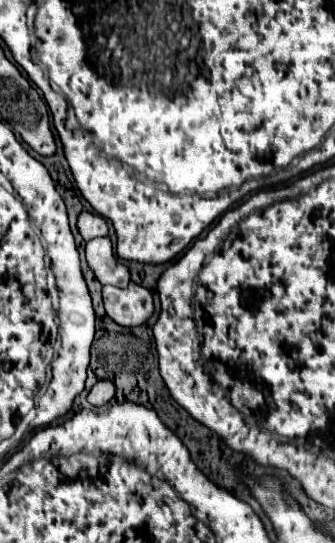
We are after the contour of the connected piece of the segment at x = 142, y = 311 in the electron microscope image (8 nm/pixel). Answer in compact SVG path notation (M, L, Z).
M130 282L130 286L124 290L116 286L104 286L102 298L108 316L120 326L140 326L154 312L150 290L134 282Z

